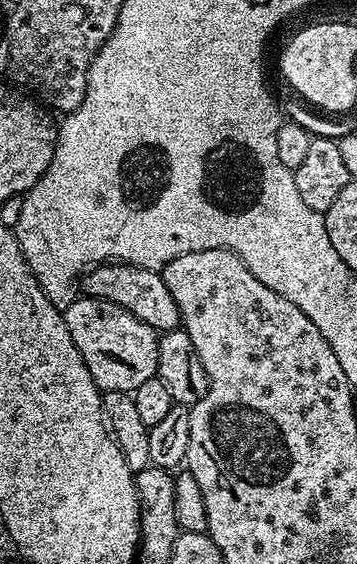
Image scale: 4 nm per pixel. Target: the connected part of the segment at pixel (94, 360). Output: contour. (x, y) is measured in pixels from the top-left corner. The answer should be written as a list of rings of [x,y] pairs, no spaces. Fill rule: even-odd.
[[[78,296],[65,307],[64,317],[68,324],[68,332],[72,332],[72,340],[84,356],[84,364],[88,364],[88,372],[92,372],[92,380],[98,385],[99,391],[133,392],[136,388],[140,388],[140,384],[144,384],[144,380],[157,375],[159,331],[152,329],[146,322],[141,322],[116,303],[105,302],[103,298]]]

